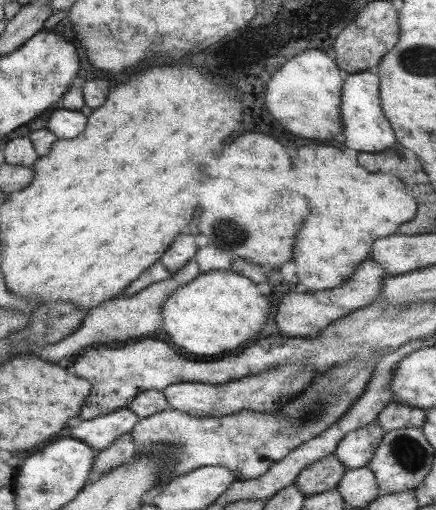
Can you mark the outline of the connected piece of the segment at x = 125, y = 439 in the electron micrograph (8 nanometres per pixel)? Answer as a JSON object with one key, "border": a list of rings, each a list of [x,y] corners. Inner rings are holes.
{"border":[[[130,433],[118,436],[107,449],[95,451],[90,474],[87,477],[88,483],[95,482],[100,474],[128,463],[136,455],[135,445]]]}

